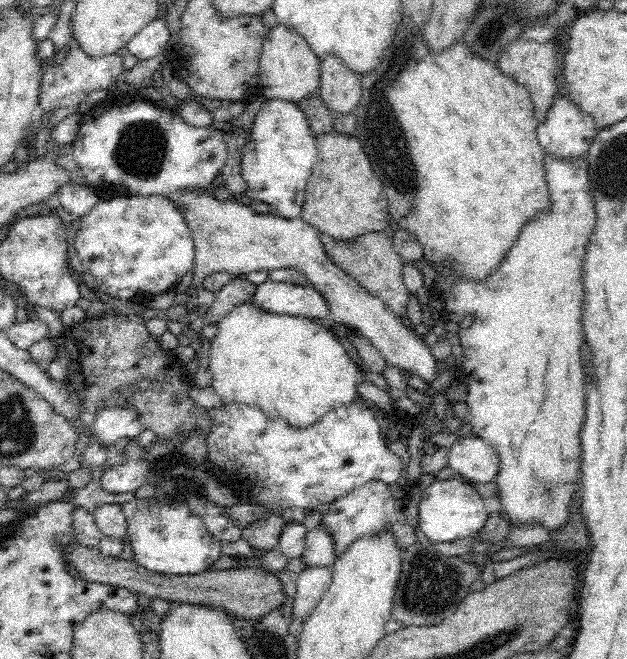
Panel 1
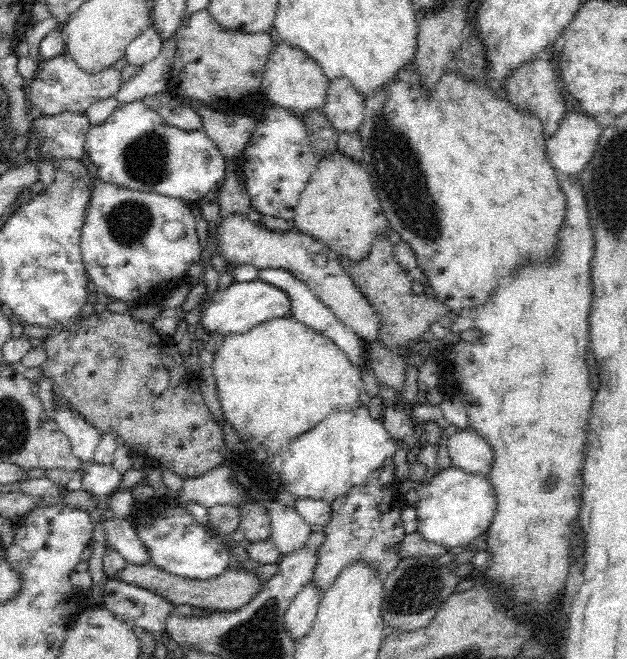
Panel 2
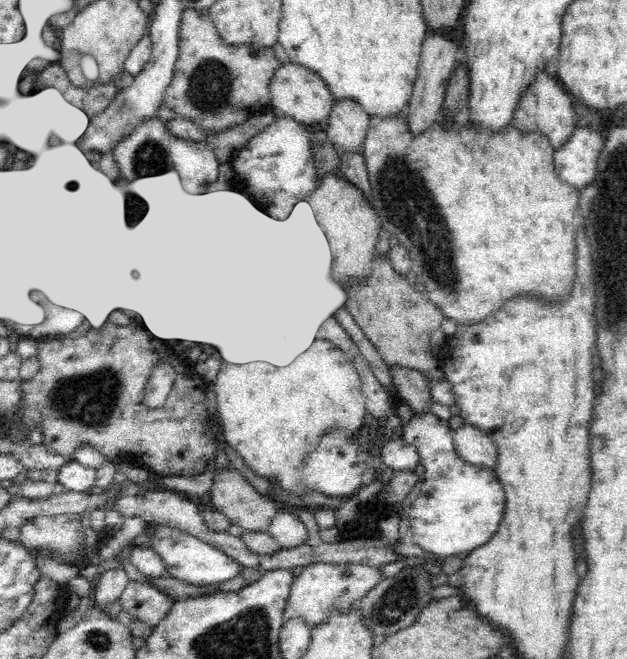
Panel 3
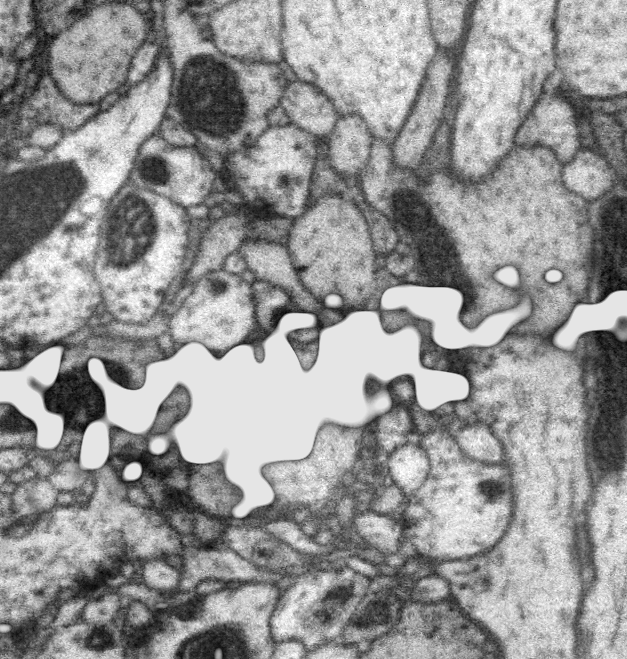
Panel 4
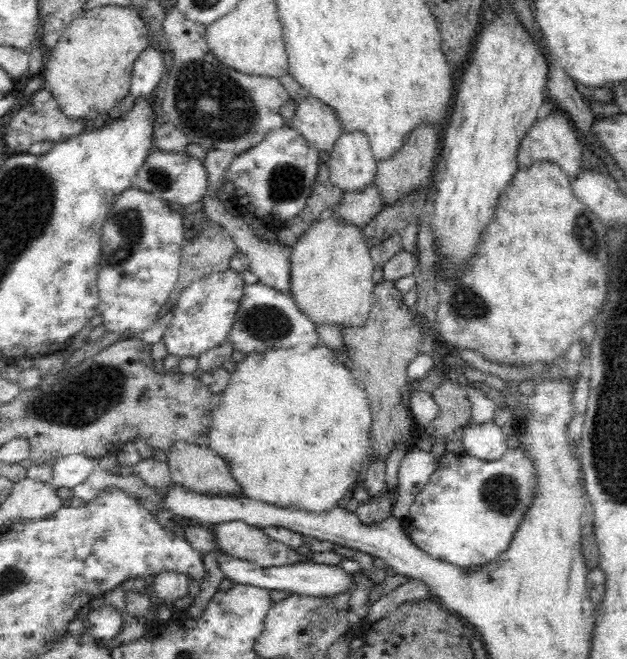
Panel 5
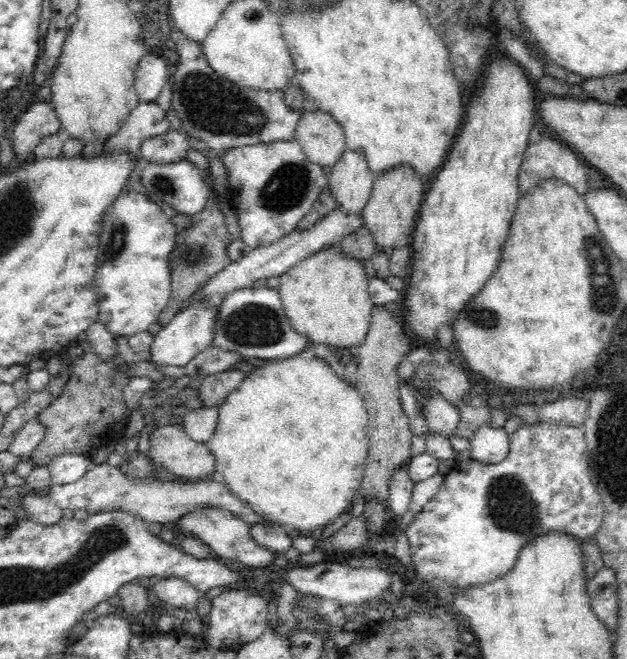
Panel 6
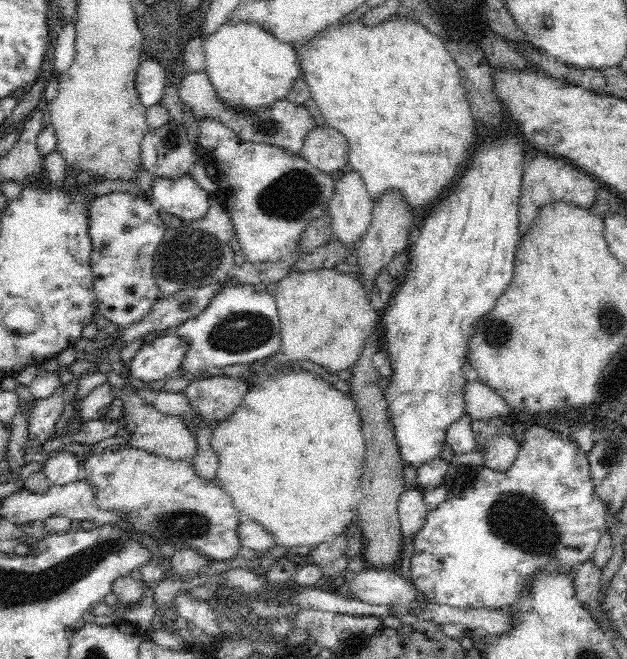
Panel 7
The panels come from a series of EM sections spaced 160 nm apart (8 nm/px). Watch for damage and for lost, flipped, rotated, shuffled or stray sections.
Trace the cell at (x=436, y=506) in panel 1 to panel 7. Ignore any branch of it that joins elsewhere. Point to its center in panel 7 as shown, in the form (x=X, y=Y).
(x=480, y=549)

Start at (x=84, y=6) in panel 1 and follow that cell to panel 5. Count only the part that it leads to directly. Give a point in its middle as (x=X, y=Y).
(x=91, y=72)

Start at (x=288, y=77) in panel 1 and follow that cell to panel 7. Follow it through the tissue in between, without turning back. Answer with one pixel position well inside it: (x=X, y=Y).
(x=325, y=148)

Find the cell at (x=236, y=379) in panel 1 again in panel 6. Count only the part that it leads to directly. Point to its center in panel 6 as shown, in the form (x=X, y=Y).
(x=292, y=443)

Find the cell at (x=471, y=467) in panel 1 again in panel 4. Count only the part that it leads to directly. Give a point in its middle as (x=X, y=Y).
(x=478, y=442)

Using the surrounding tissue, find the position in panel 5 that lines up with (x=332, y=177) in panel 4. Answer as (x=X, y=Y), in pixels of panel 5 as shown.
(x=332, y=177)

